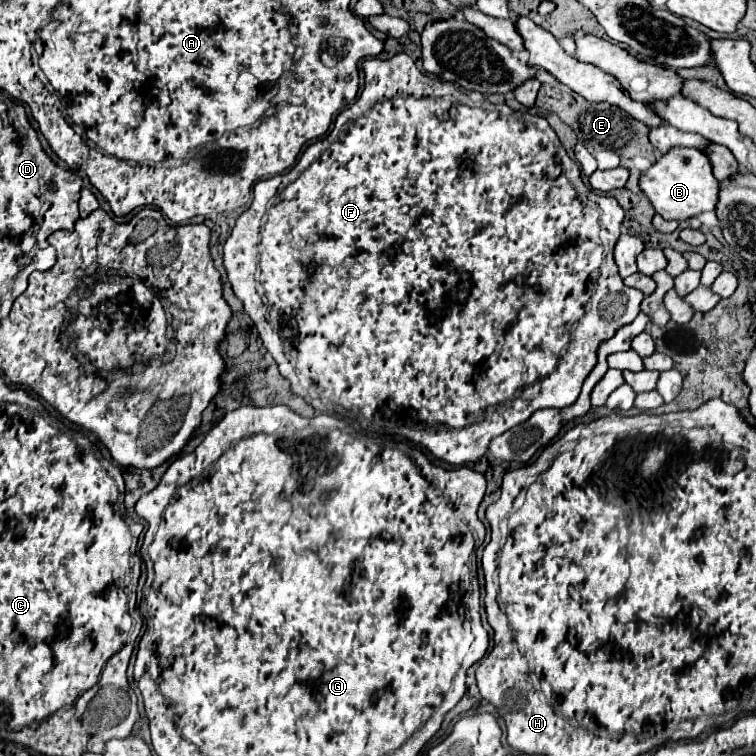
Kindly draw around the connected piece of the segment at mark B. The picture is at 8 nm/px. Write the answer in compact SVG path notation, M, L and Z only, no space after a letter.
M674 146L666 154L662 154L646 172L640 174L640 188L664 220L686 222L692 216L716 208L720 182L712 174L708 156L704 156L696 148Z

